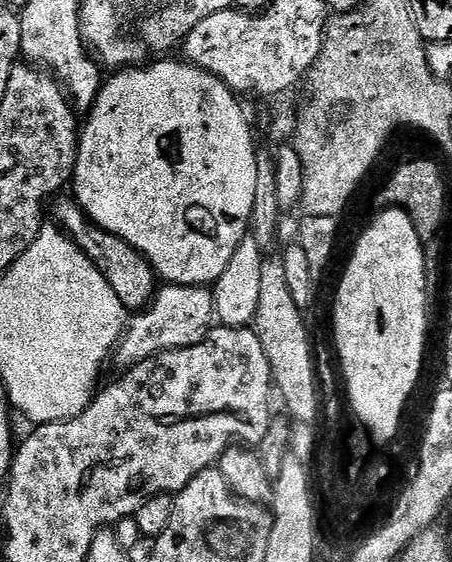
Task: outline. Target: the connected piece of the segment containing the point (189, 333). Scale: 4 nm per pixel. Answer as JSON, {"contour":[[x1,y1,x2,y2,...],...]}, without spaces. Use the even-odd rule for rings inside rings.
{"contour":[[162,284,157,292,153,294,152,301,136,314,137,317,128,322,125,332,117,343,115,350,115,361,117,357,118,370,133,369,139,363,156,357,159,353,165,353,168,349,186,349,201,345,207,339,207,335,215,327,215,303,213,302,212,288,204,285,170,285]]}

